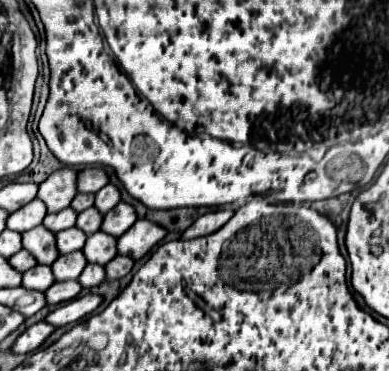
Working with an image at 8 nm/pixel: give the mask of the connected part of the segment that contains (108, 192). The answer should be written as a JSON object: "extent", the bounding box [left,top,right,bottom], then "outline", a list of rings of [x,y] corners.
{"extent":[94,185,120,215],"outline":[[[106,185],[102,187],[96,195],[94,195],[94,207],[104,215],[108,213],[108,209],[112,209],[116,203],[120,201],[120,193],[114,185]]]}

